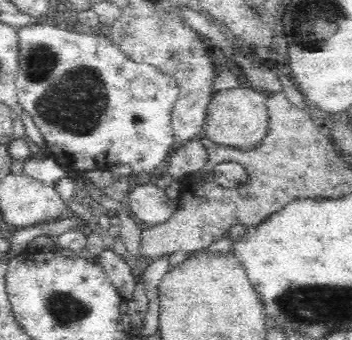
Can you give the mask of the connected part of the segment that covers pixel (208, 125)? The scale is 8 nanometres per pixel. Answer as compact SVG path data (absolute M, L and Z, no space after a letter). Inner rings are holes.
M252 86L219 90L213 95L203 122L202 136L215 144L234 149L249 150L261 142L269 128L266 95L260 94Z

